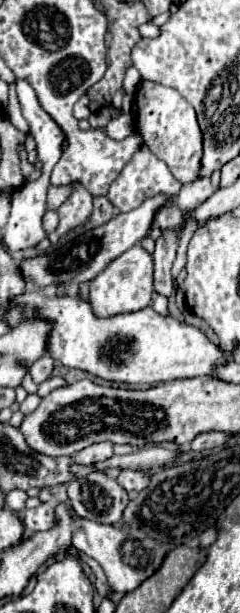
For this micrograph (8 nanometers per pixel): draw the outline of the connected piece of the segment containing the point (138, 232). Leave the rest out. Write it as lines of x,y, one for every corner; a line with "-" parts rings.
157,194
149,200
145,200
139,208
127,212
127,214
117,214
115,218
111,218
107,224
93,228
85,234
81,234
79,238
75,238
73,242
65,244
59,250
53,250
49,254
41,254
35,258
25,258
19,262
19,272
21,278
31,284
35,290
45,288
49,284
81,284
87,280
93,280
111,260
115,260
119,254
123,254
125,250
129,250
133,244
137,244
153,226
153,214
157,214
157,210
161,206
169,206
169,202
173,202
173,196
165,196
165,194

